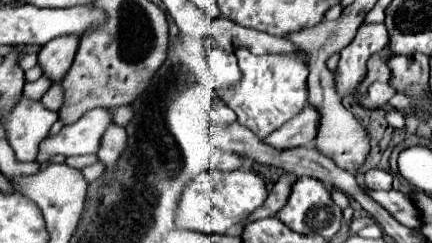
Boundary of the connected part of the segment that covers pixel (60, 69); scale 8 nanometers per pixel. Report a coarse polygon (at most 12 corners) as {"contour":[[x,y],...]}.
{"contour":[[58,37],[40,49],[38,63],[52,83],[68,73],[78,37]]}

